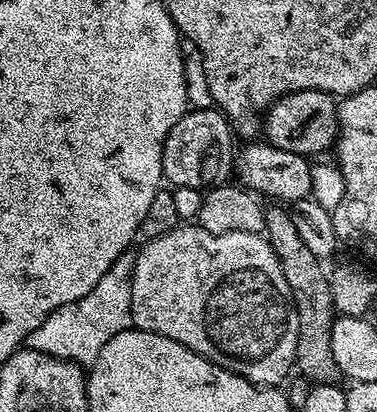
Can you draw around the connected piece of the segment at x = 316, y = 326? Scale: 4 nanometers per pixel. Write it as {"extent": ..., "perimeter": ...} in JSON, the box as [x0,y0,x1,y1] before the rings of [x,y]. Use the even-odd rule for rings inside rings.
{"extent":[265,205,339,384],"perimeter":[[[269,205],[265,207],[265,230],[271,249],[279,257],[283,265],[283,275],[287,277],[287,283],[291,285],[293,300],[299,313],[299,345],[297,346],[296,370],[302,371],[310,380],[310,384],[337,383],[339,372],[337,362],[333,356],[331,347],[331,333],[335,308],[333,306],[333,294],[329,284],[331,275],[326,264],[303,245],[299,233],[295,230],[295,221],[292,214],[284,206]]]}

